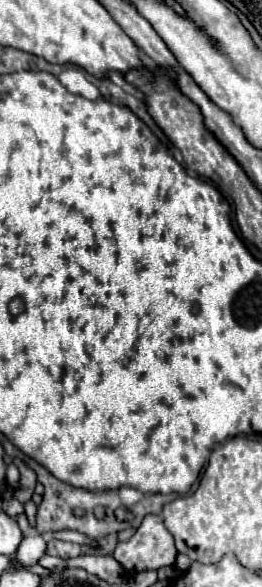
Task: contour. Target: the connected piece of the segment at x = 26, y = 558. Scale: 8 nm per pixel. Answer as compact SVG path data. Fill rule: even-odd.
M26 535L18 547L18 559L24 565L34 565L40 557L44 557L46 541L40 535Z

